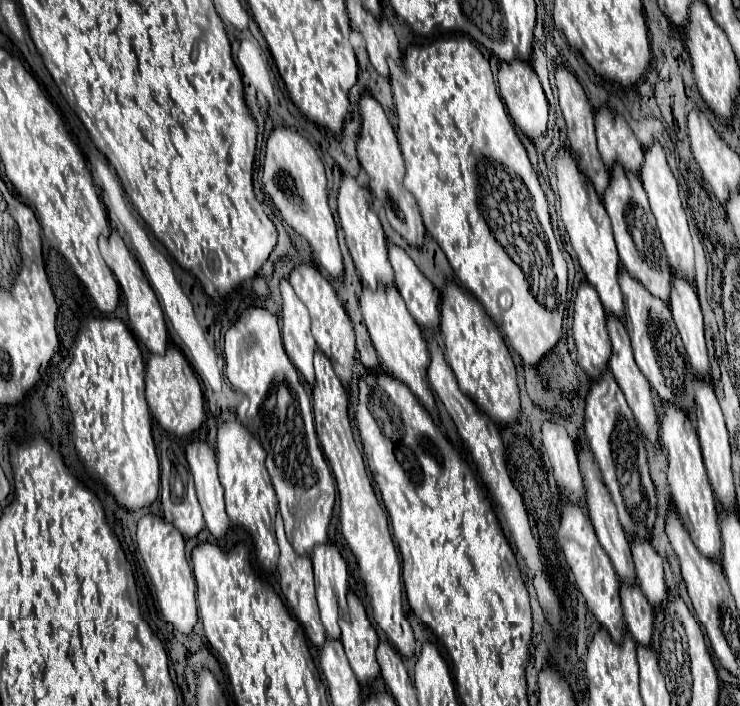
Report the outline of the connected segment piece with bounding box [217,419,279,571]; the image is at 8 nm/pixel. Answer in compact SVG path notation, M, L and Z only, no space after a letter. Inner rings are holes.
M237 419L225 421L223 425L219 425L217 465L219 465L219 479L225 489L225 509L229 519L239 521L239 525L251 533L253 545L255 545L255 557L259 565L267 571L275 571L277 557L279 557L279 547L273 535L277 497L269 479L269 473L265 469L265 449Z

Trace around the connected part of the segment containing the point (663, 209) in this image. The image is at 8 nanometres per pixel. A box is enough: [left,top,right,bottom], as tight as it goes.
[639,141,695,283]

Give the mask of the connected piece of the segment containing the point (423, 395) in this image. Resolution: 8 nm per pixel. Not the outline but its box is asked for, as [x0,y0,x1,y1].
[359,287,437,417]

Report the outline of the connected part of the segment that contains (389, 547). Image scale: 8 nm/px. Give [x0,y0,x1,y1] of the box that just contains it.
[313,351,415,659]

